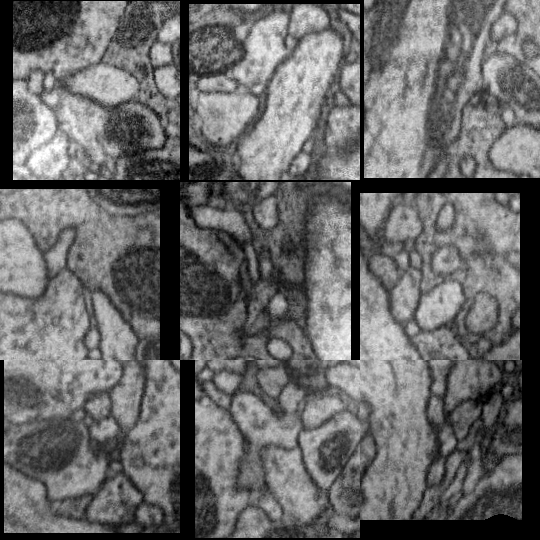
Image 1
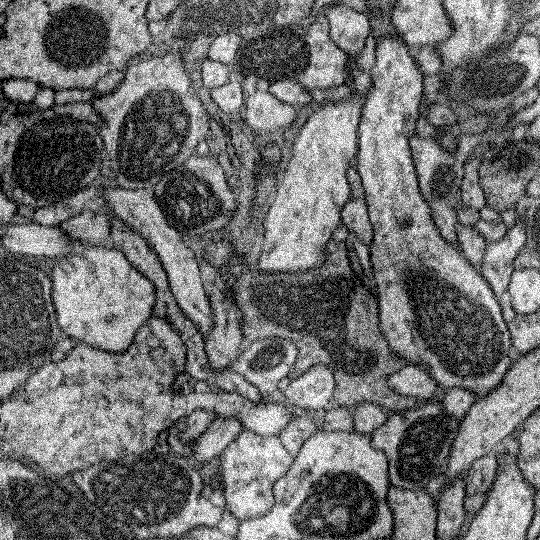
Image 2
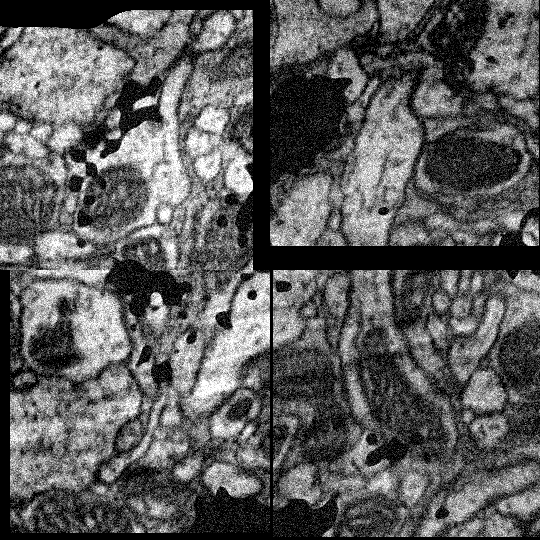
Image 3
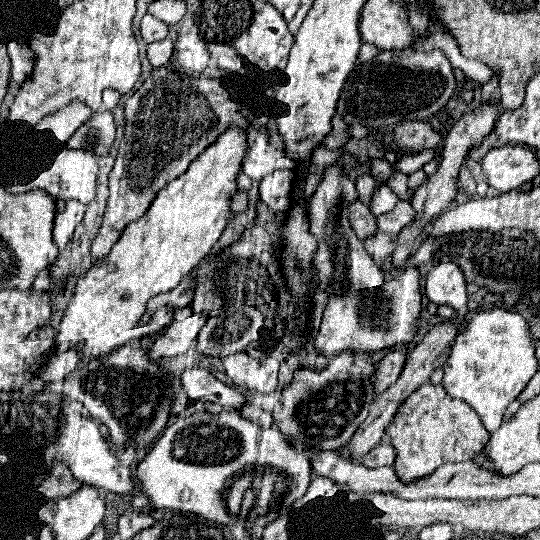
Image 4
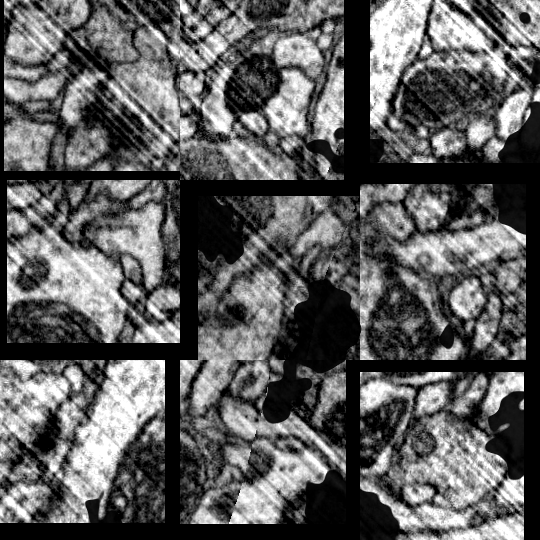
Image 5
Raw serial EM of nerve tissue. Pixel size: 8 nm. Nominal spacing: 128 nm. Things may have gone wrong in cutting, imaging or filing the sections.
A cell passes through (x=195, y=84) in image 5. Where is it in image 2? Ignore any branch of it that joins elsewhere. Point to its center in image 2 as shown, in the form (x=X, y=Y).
(x=225, y=47)

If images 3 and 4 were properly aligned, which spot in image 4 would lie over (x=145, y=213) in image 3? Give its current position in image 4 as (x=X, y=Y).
(x=93, y=98)

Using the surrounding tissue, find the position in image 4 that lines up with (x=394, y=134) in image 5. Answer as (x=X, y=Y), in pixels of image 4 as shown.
(x=326, y=135)

